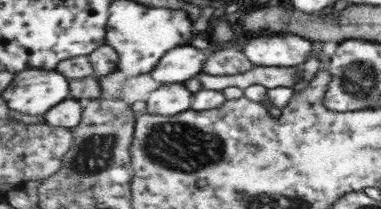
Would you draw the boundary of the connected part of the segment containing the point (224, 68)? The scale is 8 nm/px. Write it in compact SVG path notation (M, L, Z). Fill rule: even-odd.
M226 46L213 54L203 64L203 72L212 76L234 76L248 72L255 64L245 55L242 50L236 50L232 46Z

